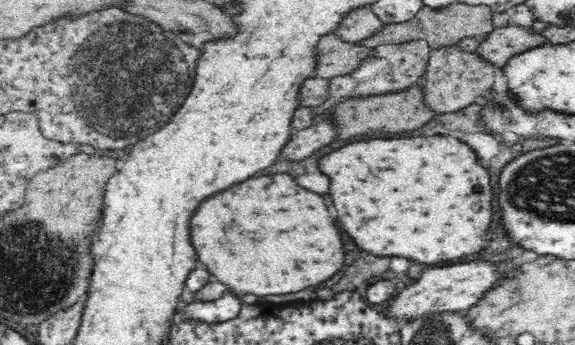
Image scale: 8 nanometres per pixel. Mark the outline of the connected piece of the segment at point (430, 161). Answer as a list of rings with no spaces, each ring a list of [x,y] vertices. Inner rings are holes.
[[[392,137],[392,139],[366,139],[366,141],[358,141],[358,143],[348,143],[342,149],[336,149],[324,157],[318,159],[318,169],[330,179],[330,189],[328,189],[328,197],[332,199],[332,207],[338,211],[336,219],[338,225],[342,227],[342,231],[354,241],[356,247],[378,255],[378,257],[406,257],[418,263],[438,263],[438,261],[448,261],[454,257],[462,257],[462,255],[470,255],[474,251],[478,251],[482,247],[482,235],[488,229],[488,223],[492,221],[492,185],[488,179],[488,173],[474,163],[476,155],[474,151],[454,139],[454,137]]]

